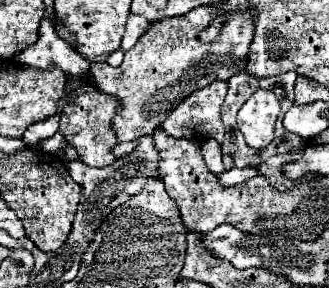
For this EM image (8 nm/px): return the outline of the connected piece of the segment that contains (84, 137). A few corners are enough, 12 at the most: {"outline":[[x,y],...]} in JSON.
{"outline":[[78,84],[60,132],[88,166],[108,166],[116,100]]}

